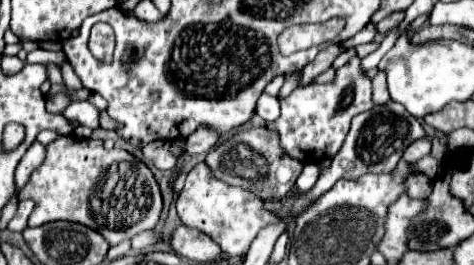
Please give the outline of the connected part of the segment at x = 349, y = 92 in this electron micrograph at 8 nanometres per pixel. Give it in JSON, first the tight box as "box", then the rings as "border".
{"box":[265,57,373,163],"border":[[[353,57],[347,65],[337,69],[335,81],[327,85],[309,83],[297,87],[289,97],[281,101],[281,115],[275,121],[269,121],[265,127],[277,131],[279,143],[285,153],[297,161],[319,163],[325,157],[333,157],[349,131],[351,119],[373,107],[373,85],[371,77],[361,69],[361,59]]]}

